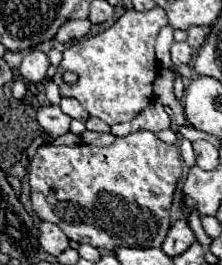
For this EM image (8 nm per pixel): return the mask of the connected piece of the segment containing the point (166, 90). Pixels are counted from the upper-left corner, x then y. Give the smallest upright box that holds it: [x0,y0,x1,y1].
[153,70,186,126]

